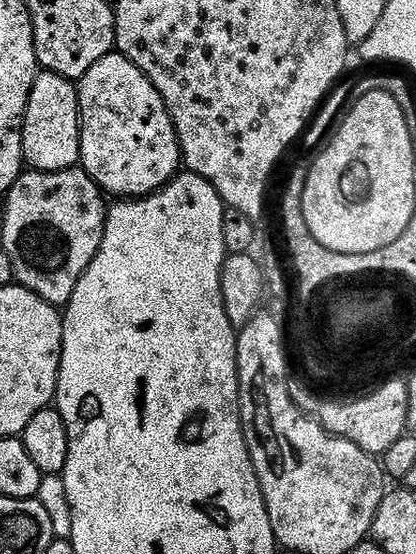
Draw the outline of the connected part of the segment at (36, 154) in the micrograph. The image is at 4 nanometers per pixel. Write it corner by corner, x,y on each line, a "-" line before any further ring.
41,71
37,75
28,109
22,121
24,158
35,171
61,172
77,167
80,159
80,93
77,85
53,72

